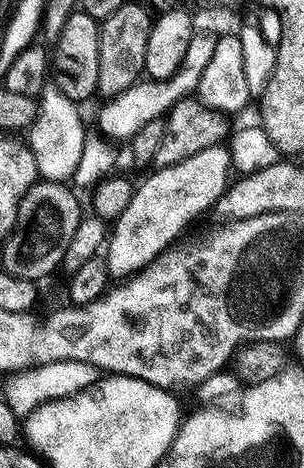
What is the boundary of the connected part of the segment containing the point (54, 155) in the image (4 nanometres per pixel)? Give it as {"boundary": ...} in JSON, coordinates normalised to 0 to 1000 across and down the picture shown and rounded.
{"boundary":[[[155,177],[138,201],[118,212],[112,261],[92,278],[99,321],[118,335],[128,376],[155,387],[214,389],[257,357],[257,344],[289,316],[283,276],[270,269],[270,241],[260,226],[178,177]]]}

